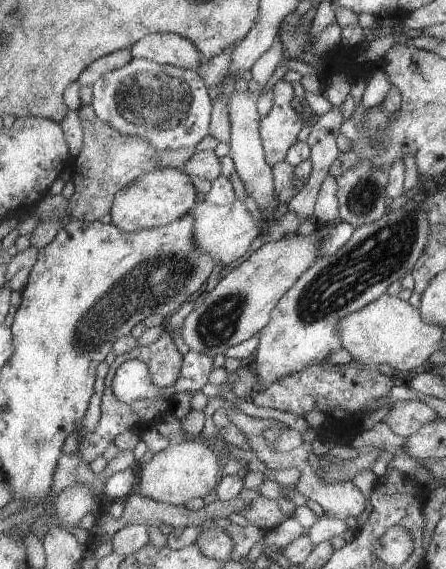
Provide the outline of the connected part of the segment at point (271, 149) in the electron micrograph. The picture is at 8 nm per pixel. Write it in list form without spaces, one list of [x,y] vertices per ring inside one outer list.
[[[276,82],[272,88],[273,106],[270,112],[262,117],[260,129],[265,148],[265,160],[271,165],[286,160],[289,150],[297,144],[301,128],[306,118],[293,106],[295,90],[290,82]]]

